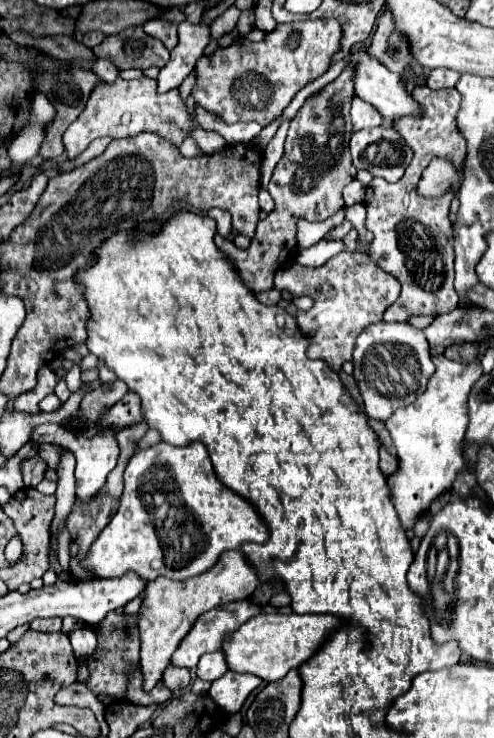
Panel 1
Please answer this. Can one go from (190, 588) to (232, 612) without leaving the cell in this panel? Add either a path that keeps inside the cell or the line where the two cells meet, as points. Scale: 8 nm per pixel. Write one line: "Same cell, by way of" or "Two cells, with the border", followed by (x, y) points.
Two cells, with the border (179, 645), (185, 638), (185, 635), (191, 630), (193, 623), (195, 623), (199, 615), (212, 611), (215, 607), (220, 607), (225, 603), (242, 601)

